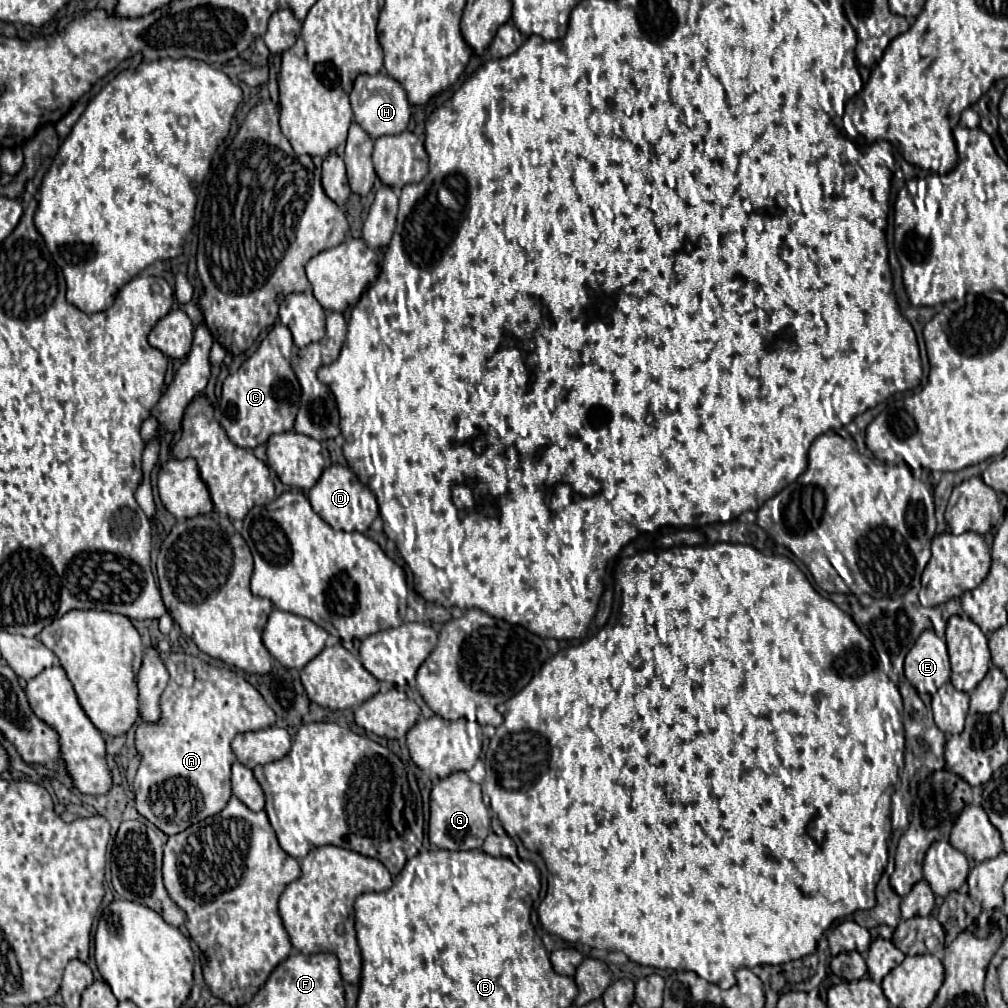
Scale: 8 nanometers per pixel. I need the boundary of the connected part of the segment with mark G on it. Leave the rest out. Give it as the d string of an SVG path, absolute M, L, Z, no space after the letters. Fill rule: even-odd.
M464 771L452 773L442 779L430 793L430 825L428 839L440 849L460 851L460 849L478 849L482 847L486 835L490 833L490 813L482 801L481 786Z

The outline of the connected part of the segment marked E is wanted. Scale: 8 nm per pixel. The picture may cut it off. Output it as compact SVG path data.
M932 629L924 631L906 655L906 679L918 689L920 695L930 695L950 681L950 661L944 639Z

